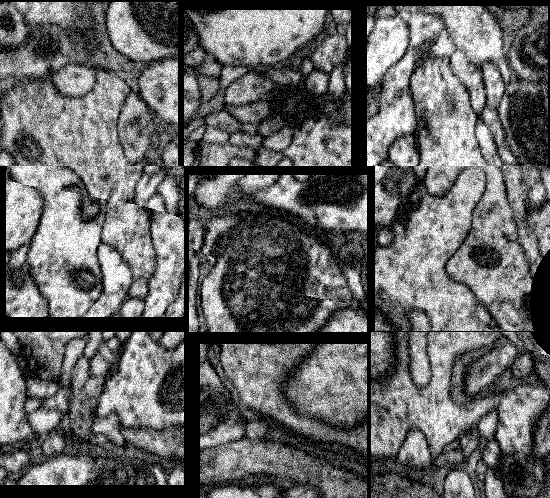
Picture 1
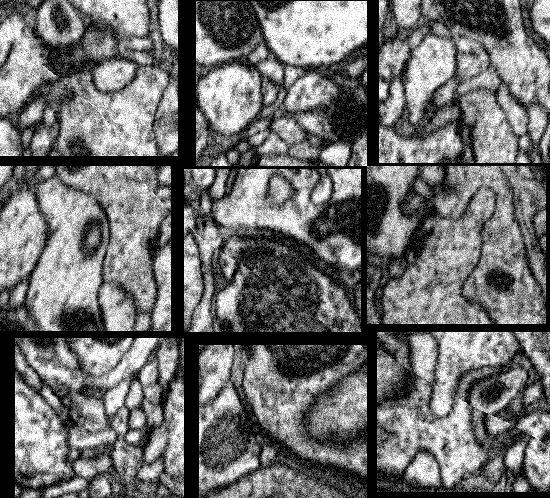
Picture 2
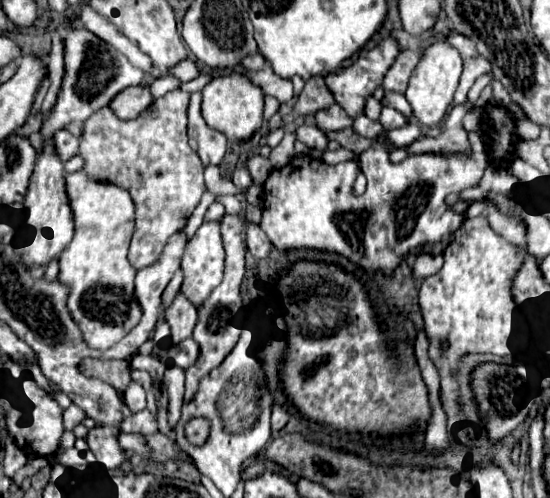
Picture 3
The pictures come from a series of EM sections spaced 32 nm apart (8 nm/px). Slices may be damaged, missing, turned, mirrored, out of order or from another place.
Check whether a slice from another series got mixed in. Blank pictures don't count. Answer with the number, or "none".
none

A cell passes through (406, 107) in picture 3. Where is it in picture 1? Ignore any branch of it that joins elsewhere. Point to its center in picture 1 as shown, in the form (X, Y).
(318, 82)

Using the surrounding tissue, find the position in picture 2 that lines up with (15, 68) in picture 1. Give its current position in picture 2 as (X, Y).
(61, 59)

